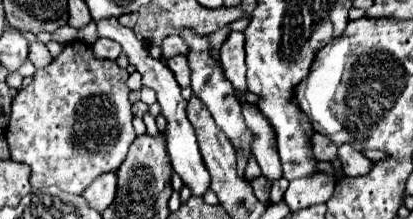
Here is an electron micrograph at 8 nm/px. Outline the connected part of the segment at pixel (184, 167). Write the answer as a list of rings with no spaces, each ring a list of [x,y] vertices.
[[[102,19],[102,23],[96,23],[98,27],[98,35],[100,37],[108,37],[108,39],[114,39],[122,46],[122,50],[128,59],[130,59],[130,65],[134,65],[138,69],[138,73],[142,75],[142,83],[144,87],[150,87],[156,91],[156,97],[158,97],[158,105],[162,107],[162,115],[166,117],[168,125],[166,125],[166,131],[162,133],[164,139],[166,139],[166,153],[170,157],[170,165],[172,169],[182,177],[184,185],[188,185],[192,189],[192,195],[204,195],[206,189],[210,187],[210,173],[208,169],[204,167],[204,161],[202,161],[202,155],[200,155],[200,149],[198,149],[198,143],[196,143],[196,133],[188,121],[188,115],[186,115],[186,99],[182,99],[180,95],[180,85],[176,83],[172,71],[158,59],[152,59],[144,47],[144,43],[140,43],[134,35],[133,29],[128,27],[122,27],[118,23],[118,19]]]

